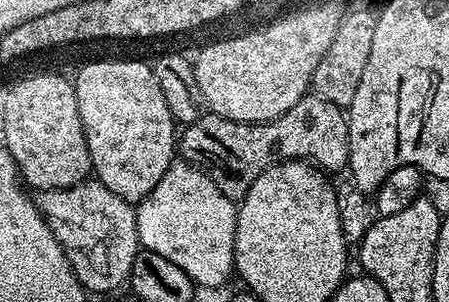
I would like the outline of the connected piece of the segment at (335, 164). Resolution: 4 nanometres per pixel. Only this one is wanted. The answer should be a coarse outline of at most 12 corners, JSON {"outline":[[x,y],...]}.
{"outline":[[321,96],[272,121],[204,115],[177,153],[223,193],[308,160],[346,170],[347,115]]}

